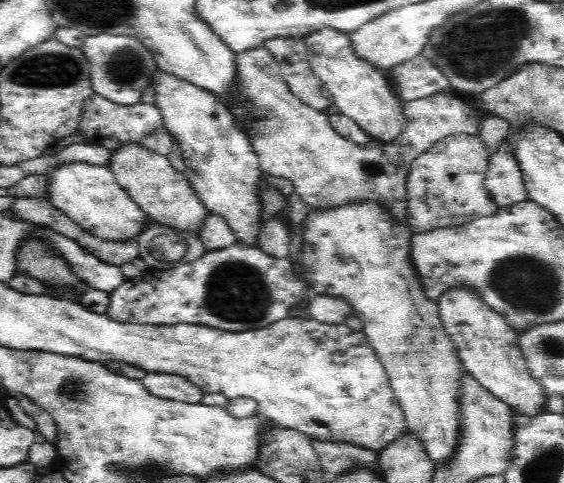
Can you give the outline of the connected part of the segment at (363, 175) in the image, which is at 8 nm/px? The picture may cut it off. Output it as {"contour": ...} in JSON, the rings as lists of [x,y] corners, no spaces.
{"contour":[[[263,47],[251,49],[245,53],[237,53],[237,66],[240,69],[240,79],[244,85],[244,93],[252,97],[257,113],[265,116],[267,122],[253,132],[251,144],[255,146],[260,158],[261,170],[266,175],[283,176],[295,182],[295,191],[309,205],[313,212],[332,212],[333,209],[343,209],[347,205],[376,205],[384,209],[390,219],[401,228],[412,231],[411,200],[409,200],[409,173],[413,161],[434,144],[434,141],[454,133],[479,134],[480,115],[465,101],[463,97],[451,95],[448,90],[434,93],[410,102],[404,102],[405,116],[409,119],[407,129],[401,133],[401,139],[393,144],[382,144],[377,140],[365,143],[355,143],[341,137],[330,124],[325,111],[315,109],[305,104],[286,84],[281,66],[271,50]]]}

